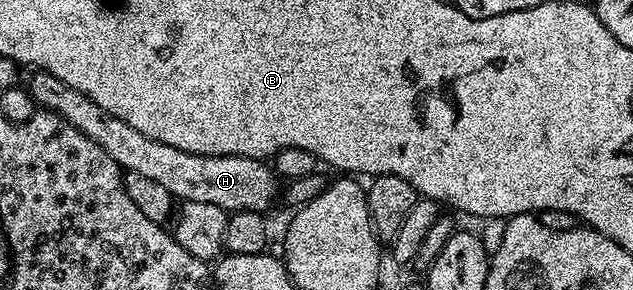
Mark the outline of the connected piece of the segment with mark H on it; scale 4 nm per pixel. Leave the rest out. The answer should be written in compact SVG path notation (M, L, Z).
M33 70L26 82L26 89L32 95L37 108L45 111L57 111L70 125L74 125L90 141L98 141L110 157L124 171L142 173L146 181L158 181L162 189L172 194L176 201L203 201L205 205L218 205L218 209L235 213L238 211L267 212L267 207L276 199L276 183L278 176L267 162L238 157L237 155L195 155L174 149L174 145L162 145L162 141L154 141L146 137L146 133L138 133L126 121L118 121L118 117L108 115L102 105L94 105L88 95L70 89L58 77L49 71Z

